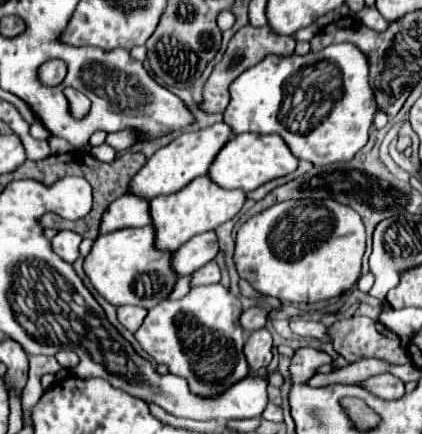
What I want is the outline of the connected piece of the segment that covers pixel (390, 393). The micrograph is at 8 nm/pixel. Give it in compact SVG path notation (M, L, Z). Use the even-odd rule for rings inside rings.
M380 373L380 375L372 375L368 377L366 381L358 383L362 389L370 391L372 395L376 397L382 397L382 399L400 399L404 395L404 383L396 377L396 375L390 375L390 373Z

